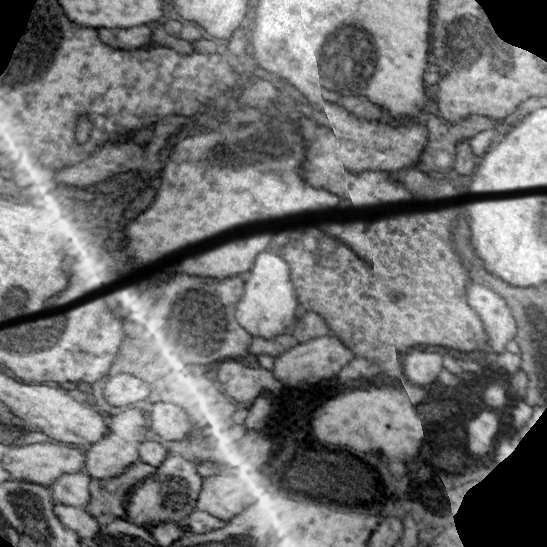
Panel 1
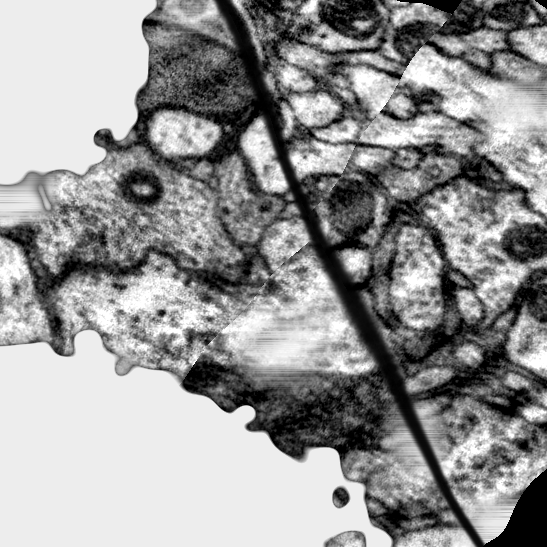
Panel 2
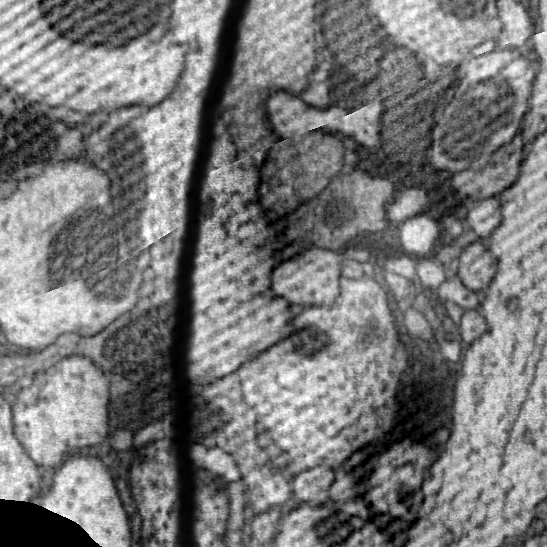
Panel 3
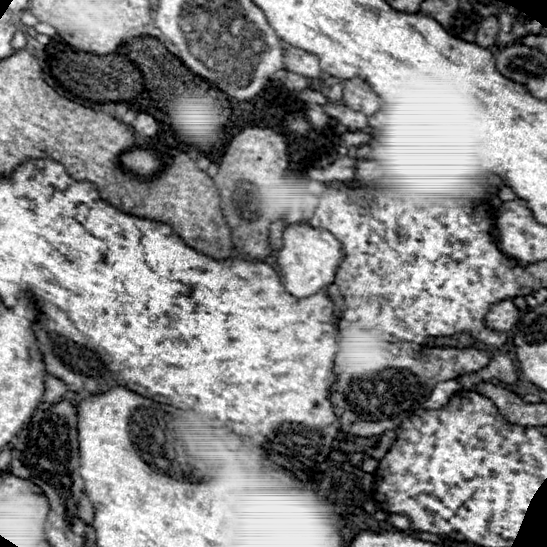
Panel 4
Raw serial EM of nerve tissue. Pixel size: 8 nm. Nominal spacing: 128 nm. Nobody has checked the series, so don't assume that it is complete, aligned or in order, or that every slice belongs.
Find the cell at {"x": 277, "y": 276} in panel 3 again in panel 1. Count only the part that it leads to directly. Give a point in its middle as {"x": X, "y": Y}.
{"x": 268, "y": 304}

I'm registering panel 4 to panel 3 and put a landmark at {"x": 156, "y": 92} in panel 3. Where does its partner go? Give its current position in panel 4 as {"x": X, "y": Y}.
{"x": 50, "y": 316}

